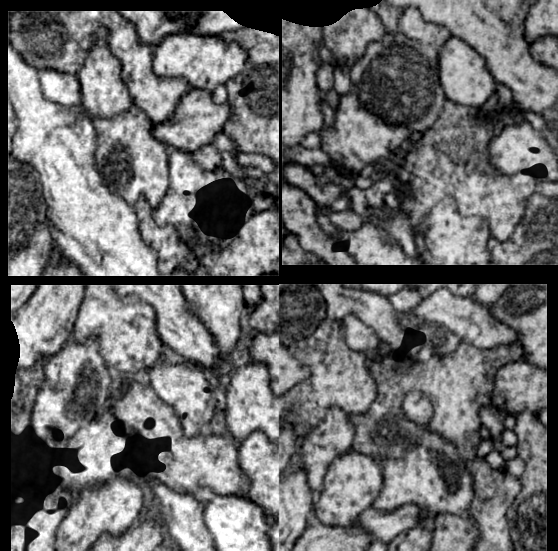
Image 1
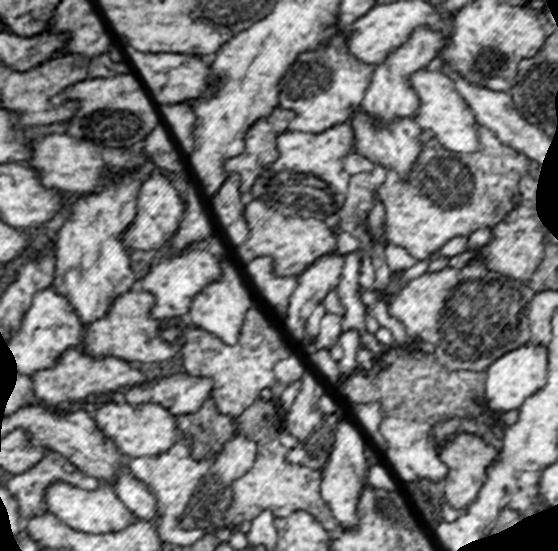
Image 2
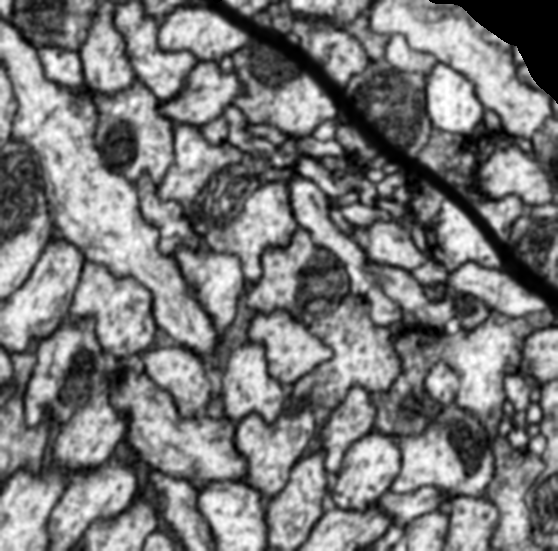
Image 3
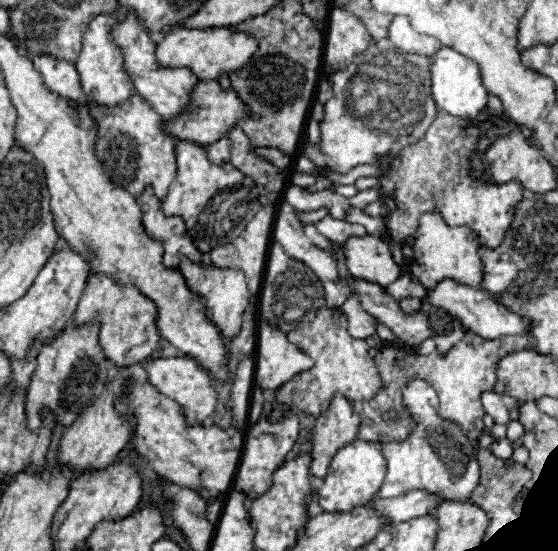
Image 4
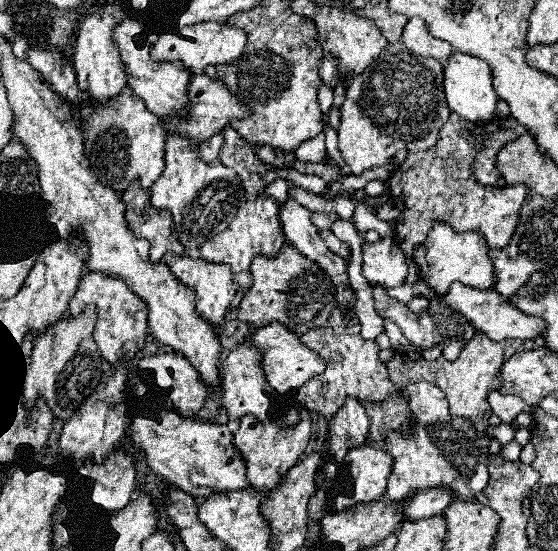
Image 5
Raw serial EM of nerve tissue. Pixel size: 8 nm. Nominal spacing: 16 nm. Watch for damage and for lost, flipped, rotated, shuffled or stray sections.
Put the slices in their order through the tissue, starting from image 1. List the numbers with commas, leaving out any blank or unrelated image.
1, 3, 4, 2, 5

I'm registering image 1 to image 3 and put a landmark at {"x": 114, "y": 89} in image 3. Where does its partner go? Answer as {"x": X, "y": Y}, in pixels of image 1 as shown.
{"x": 112, "y": 111}

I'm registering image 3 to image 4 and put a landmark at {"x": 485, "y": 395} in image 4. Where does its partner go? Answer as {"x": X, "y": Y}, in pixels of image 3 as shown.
{"x": 508, "y": 377}

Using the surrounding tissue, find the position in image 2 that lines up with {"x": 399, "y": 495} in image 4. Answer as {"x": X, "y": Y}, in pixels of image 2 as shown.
{"x": 138, "y": 479}

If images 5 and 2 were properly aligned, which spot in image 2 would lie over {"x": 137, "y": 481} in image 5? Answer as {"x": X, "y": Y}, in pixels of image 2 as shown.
{"x": 42, "y": 226}

